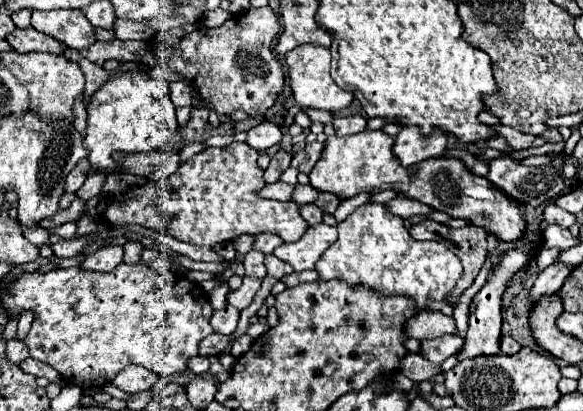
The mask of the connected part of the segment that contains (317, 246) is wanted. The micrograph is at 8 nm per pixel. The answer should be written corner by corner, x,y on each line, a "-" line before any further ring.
317,223
305,231
305,235
295,243
279,245
273,255
285,263
291,263
295,271
314,269
317,259
323,255
327,245
337,237
337,227

